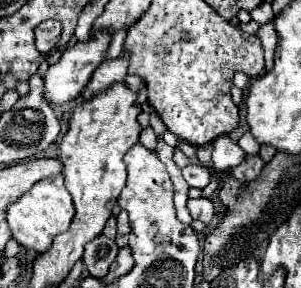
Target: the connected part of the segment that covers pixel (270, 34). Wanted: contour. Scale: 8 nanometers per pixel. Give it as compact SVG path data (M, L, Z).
M265 23L261 25L257 37L261 39L263 43L263 49L265 49L265 63L267 63L267 71L273 67L273 53L275 53L275 45L277 45L277 33L273 29L273 23Z

